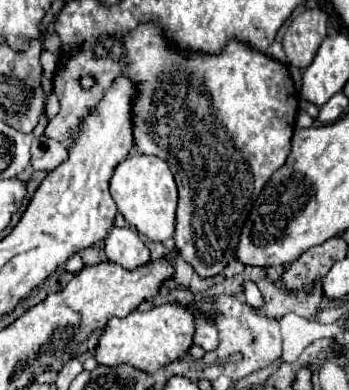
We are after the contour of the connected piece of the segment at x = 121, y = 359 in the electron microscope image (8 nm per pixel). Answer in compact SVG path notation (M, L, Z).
M172 303L172 305L160 305L150 311L132 311L128 317L112 317L104 325L104 331L98 339L96 345L96 361L106 367L116 367L116 365L132 365L144 373L154 373L160 367L166 367L168 363L182 359L192 341L194 335L194 305L182 305L182 303Z

